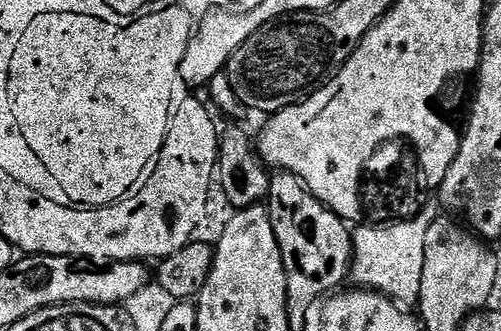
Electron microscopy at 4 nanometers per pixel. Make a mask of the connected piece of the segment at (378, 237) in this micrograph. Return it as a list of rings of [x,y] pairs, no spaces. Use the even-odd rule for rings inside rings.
[[[435,205],[420,219],[402,224],[360,224],[352,236],[352,269],[350,278],[357,287],[384,294],[401,308],[412,308],[420,301],[423,252],[426,232],[438,217]]]

